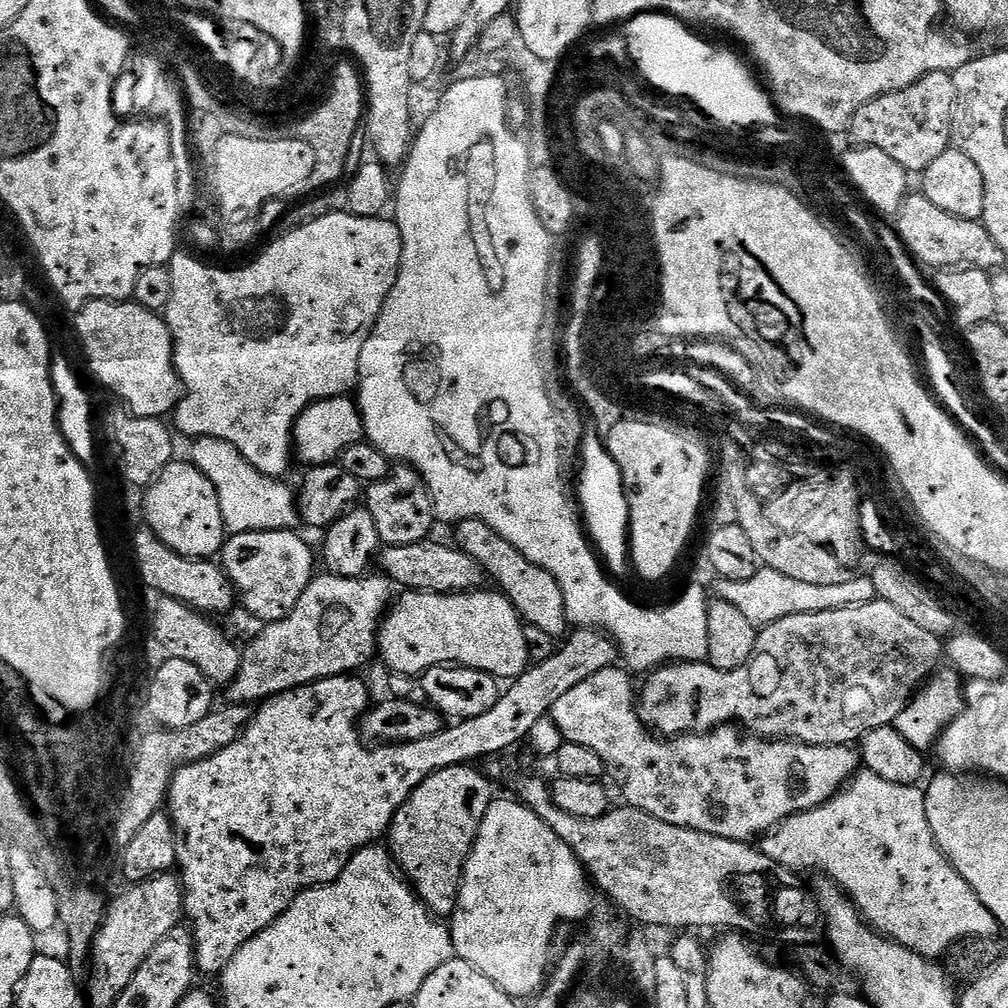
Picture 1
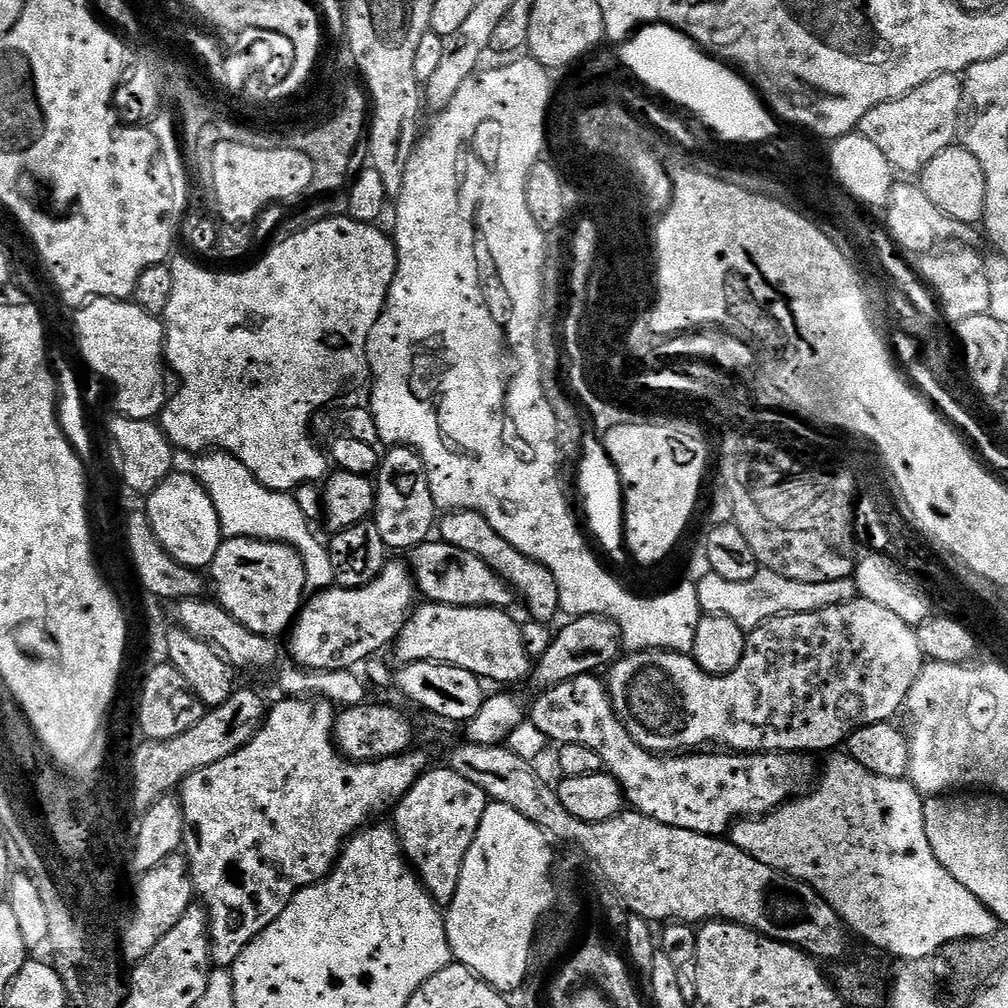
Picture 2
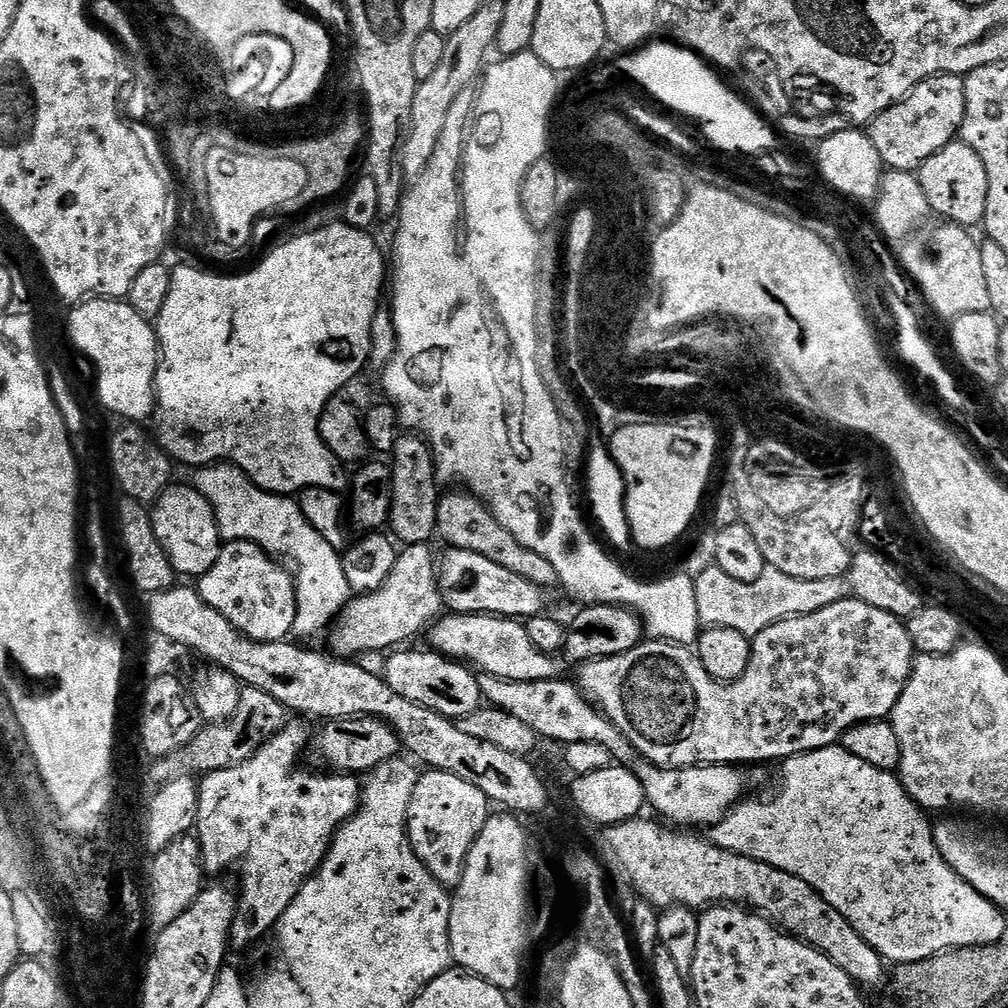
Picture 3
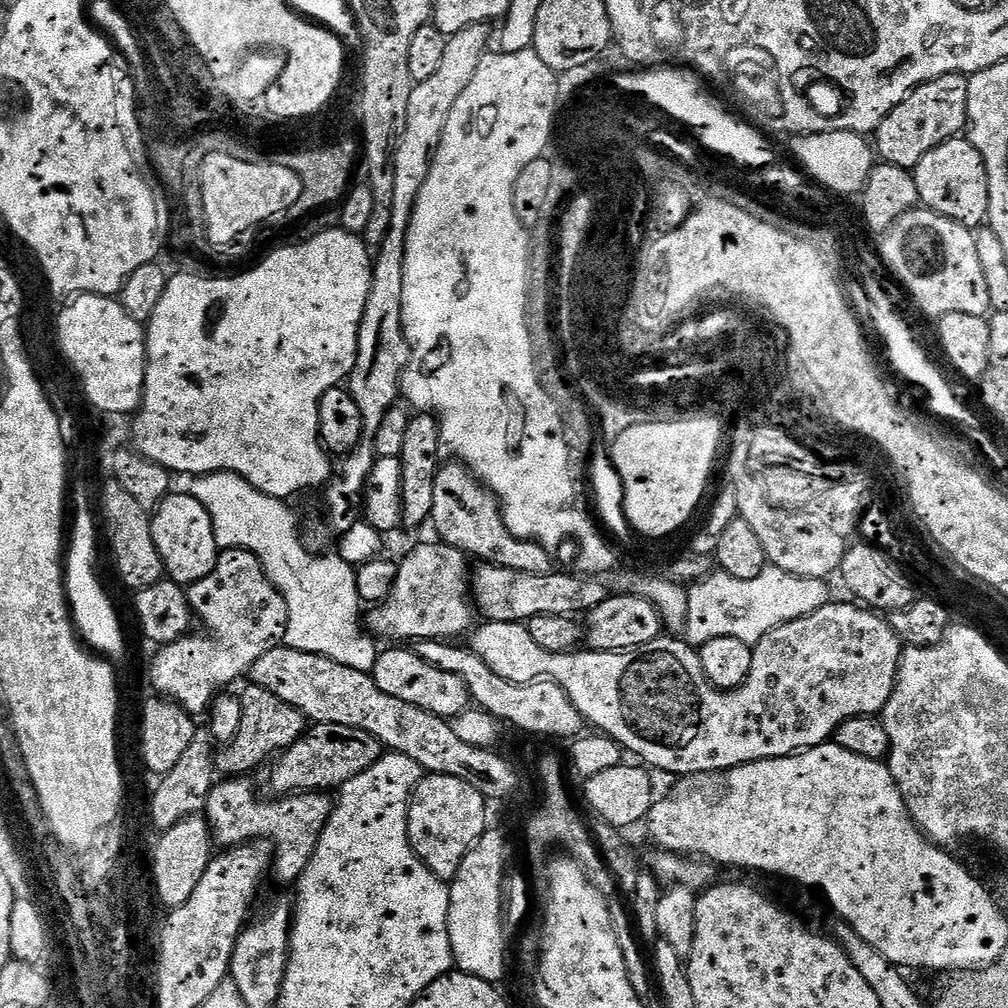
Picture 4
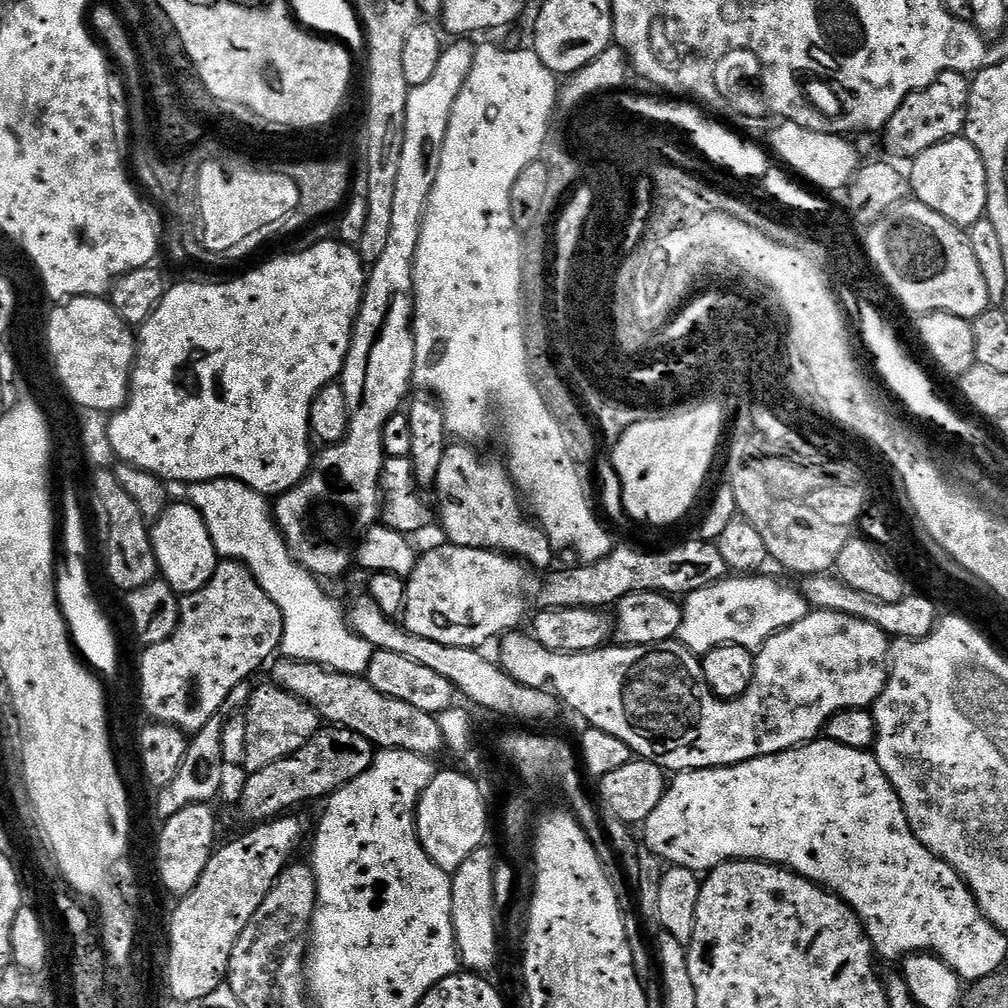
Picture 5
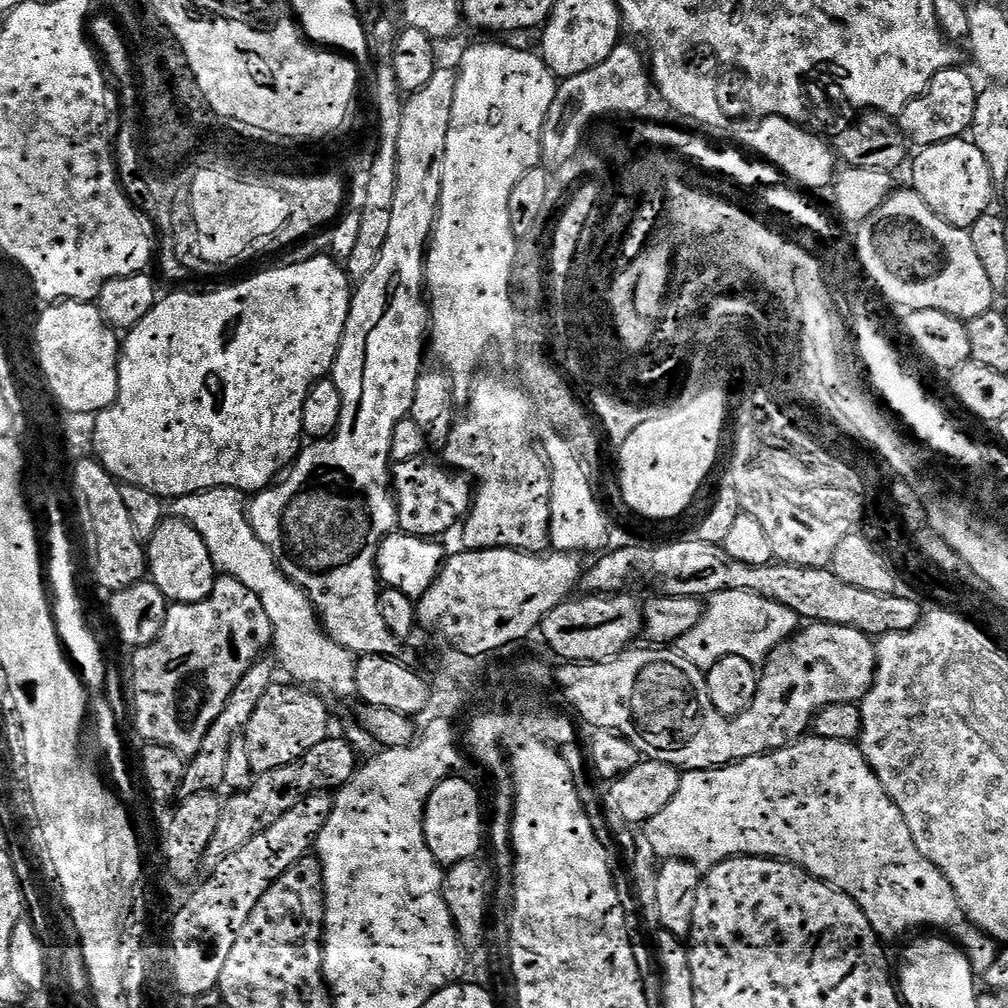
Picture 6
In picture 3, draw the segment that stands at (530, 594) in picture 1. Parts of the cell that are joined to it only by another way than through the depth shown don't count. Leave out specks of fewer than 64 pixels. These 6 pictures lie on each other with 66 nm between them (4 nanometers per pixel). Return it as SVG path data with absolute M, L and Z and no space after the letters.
M448 490L441 495L436 530L439 539L445 540L445 545L462 550L474 550L474 554L482 554L482 558L490 558L490 562L506 566L506 570L534 582L534 586L552 590L552 587L555 589L559 585L558 570L554 570L554 566L550 566L550 562L546 562L542 554L526 550L526 546L522 546L522 542L518 542L514 534L510 534L510 530L506 530L496 521L487 504L483 504L467 490Z

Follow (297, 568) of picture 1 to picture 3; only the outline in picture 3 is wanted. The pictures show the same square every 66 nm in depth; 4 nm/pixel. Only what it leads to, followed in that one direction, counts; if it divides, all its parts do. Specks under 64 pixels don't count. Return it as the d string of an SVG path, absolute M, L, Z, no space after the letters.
M230 540L221 547L218 562L214 562L214 566L210 566L210 570L199 577L198 591L201 598L214 606L214 610L218 610L218 614L229 620L242 635L249 636L259 644L287 640L293 635L292 627L296 617L296 581L293 573L283 566L285 567L279 559L263 552L254 542Z

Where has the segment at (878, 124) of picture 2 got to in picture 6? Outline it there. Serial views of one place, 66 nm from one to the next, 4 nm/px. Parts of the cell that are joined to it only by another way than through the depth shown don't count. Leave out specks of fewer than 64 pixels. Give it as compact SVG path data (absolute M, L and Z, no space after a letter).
M957 66L934 74L928 89L918 94L900 111L900 129L904 131L904 137L917 149L929 148L938 142L961 139L971 129L978 87L972 81L971 74L963 72L962 69L963 67Z

